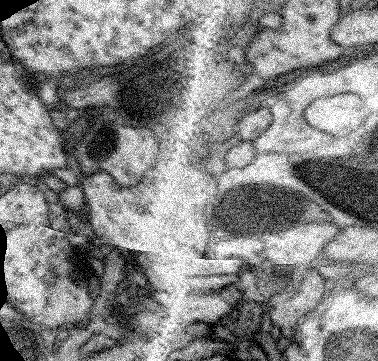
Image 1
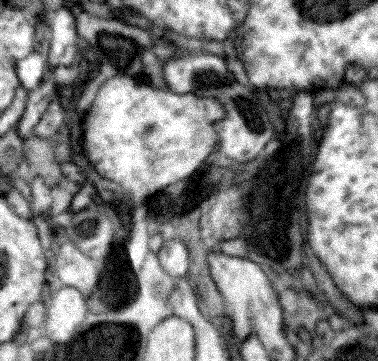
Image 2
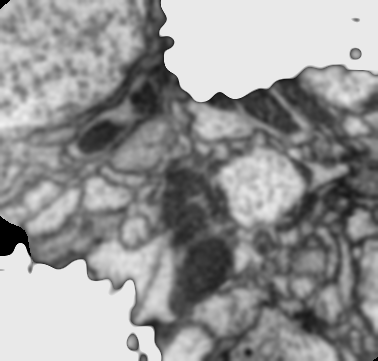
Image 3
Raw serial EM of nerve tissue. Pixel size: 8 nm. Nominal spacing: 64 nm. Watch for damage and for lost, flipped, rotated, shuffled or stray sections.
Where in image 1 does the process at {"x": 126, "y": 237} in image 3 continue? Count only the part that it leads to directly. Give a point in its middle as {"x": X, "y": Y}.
{"x": 252, "y": 124}

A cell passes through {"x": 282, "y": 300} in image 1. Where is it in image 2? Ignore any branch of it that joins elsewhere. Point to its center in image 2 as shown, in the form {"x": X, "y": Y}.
{"x": 42, "y": 202}

